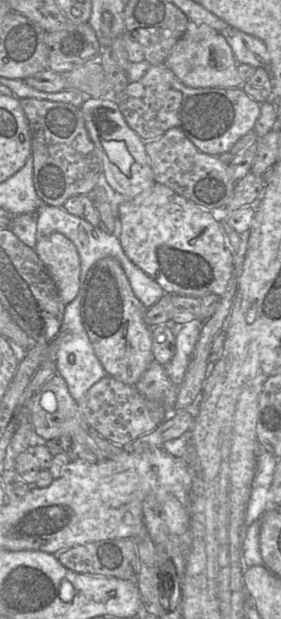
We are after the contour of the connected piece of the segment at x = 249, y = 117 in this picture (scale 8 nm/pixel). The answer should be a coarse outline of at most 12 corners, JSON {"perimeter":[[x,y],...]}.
{"perimeter":[[164,63],[116,97],[144,141],[177,128],[219,156],[253,130],[242,88],[190,88]]}

